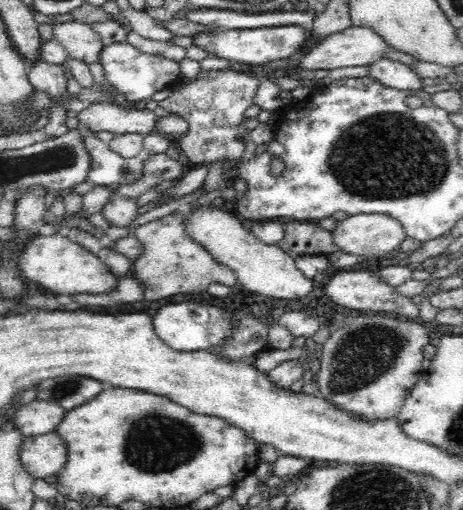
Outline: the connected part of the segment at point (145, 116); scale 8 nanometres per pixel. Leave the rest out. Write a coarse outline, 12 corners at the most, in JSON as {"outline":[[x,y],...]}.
{"outline":[[94,103],[75,115],[95,133],[158,132],[158,116]]}

